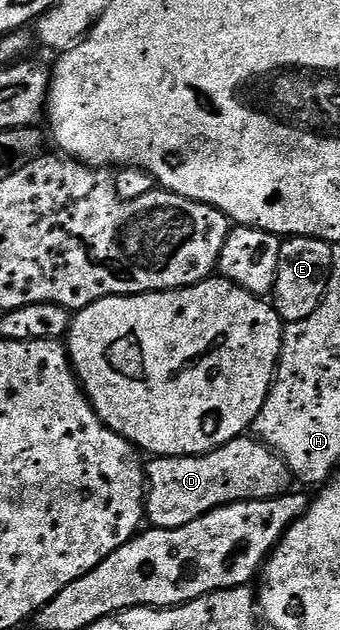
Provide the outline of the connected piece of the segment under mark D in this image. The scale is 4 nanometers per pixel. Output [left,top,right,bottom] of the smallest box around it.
[145,434,290,528]

